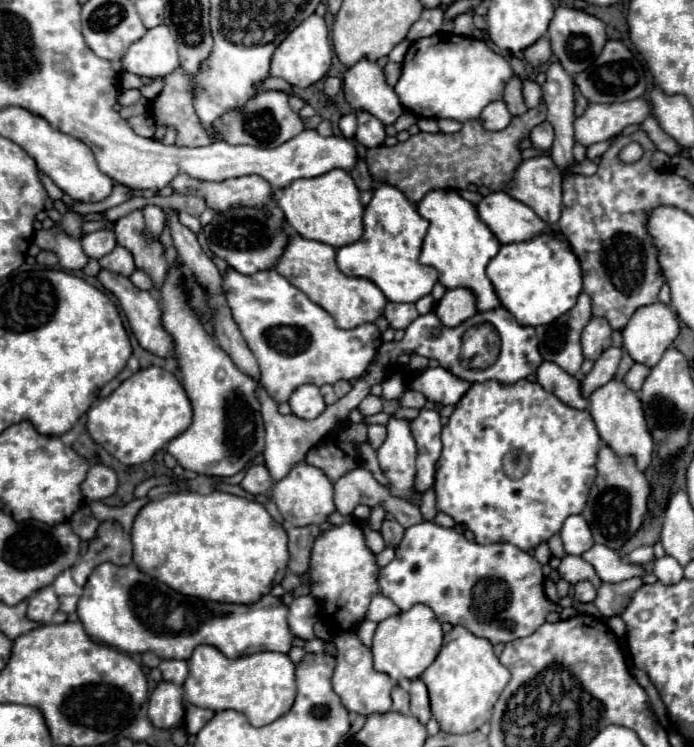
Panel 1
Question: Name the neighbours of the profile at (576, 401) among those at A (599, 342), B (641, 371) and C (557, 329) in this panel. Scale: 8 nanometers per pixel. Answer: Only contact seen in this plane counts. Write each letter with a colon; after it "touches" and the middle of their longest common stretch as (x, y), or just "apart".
A: apart
B: apart
C: touches (561, 368)

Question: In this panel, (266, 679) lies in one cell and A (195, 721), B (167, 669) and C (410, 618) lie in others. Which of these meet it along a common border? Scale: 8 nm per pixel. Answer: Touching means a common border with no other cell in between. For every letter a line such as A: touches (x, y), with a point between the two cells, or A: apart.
A: touches (201, 707)
B: touches (187, 674)
C: apart

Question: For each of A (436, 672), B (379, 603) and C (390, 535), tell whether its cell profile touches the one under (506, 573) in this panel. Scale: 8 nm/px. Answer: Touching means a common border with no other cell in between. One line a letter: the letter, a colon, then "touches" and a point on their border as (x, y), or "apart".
A: touches (473, 633)
B: touches (391, 600)
C: touches (401, 539)

